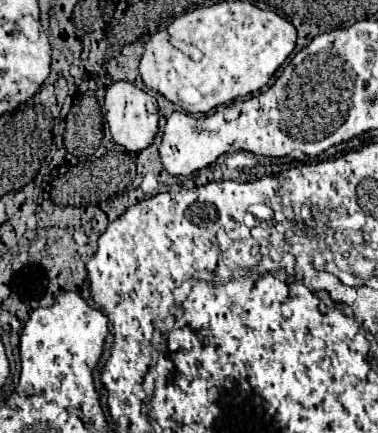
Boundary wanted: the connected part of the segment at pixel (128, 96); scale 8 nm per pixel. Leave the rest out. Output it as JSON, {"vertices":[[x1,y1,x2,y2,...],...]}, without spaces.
{"vertices":[[116,81,108,87,106,99,104,99,104,109,106,109,106,121,112,133,112,139,126,147,128,151,142,151,148,145,154,143,156,133,158,133,158,103,156,99,138,89,134,83,128,81]]}

